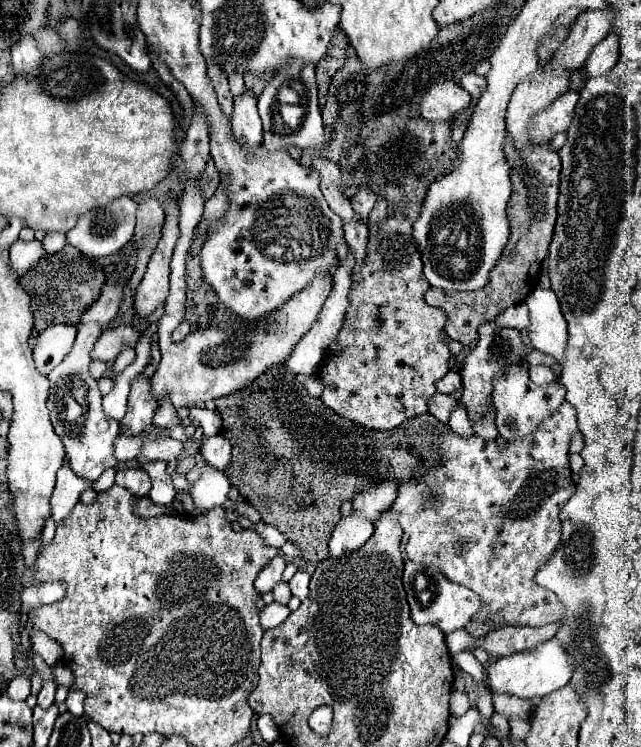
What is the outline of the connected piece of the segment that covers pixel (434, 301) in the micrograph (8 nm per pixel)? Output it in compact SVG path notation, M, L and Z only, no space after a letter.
M551 144L531 146L525 154L519 156L519 162L511 166L511 184L513 192L507 204L507 218L511 226L509 244L505 244L505 252L501 252L501 260L497 260L497 268L489 274L489 284L479 288L477 292L443 292L439 288L429 288L425 292L425 300L431 306L445 310L447 324L445 332L449 338L469 345L478 338L478 327L499 316L505 308L521 304L527 294L535 288L537 276L541 270L541 262L547 258L547 248L551 244L553 226L555 226L555 206L557 206L557 188L559 188L559 172L561 160L559 154L551 148Z

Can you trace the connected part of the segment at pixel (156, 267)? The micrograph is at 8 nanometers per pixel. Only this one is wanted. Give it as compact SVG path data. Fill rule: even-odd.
M165 200L163 210L167 214L163 236L159 240L157 250L153 252L145 276L135 294L135 314L147 318L153 310L165 304L169 296L169 262L175 250L175 242L179 238L179 204L177 200Z

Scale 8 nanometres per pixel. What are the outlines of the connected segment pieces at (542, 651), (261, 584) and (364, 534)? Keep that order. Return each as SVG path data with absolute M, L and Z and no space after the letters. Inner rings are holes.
M551 638L551 640L547 640L547 642L539 644L539 646L537 646L537 648L533 648L533 650L523 650L523 652L515 652L515 654L511 654L511 656L503 656L503 658L497 658L495 662L487 664L487 668L485 668L485 670L487 670L487 682L489 682L489 688L491 688L492 703L493 703L493 694L509 694L509 696L515 696L515 698L521 698L521 700L531 700L531 698L541 698L541 696L547 696L549 692L553 692L553 690L559 690L559 688L563 688L563 686L565 686L565 684L569 682L569 678L571 678L571 672L573 672L573 670L571 670L571 666L569 666L569 662L567 662L567 652L565 652L565 648L561 646L561 642L559 642L557 638Z
M275 556L275 558L261 570L261 574L257 576L255 588L257 588L261 594L273 590L275 584L281 582L283 570L285 570L285 560L283 560L283 556Z
M359 512L343 516L343 520L335 526L333 536L329 540L329 554L333 558L339 558L347 552L353 552L361 548L371 538L371 534L373 534L373 524Z

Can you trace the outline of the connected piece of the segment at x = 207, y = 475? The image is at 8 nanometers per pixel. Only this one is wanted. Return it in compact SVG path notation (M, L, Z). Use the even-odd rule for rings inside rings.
M205 464L199 480L191 488L191 498L201 512L215 506L227 508L231 502L229 490L231 490L229 478L223 472L217 472L217 468L209 468L209 464Z

